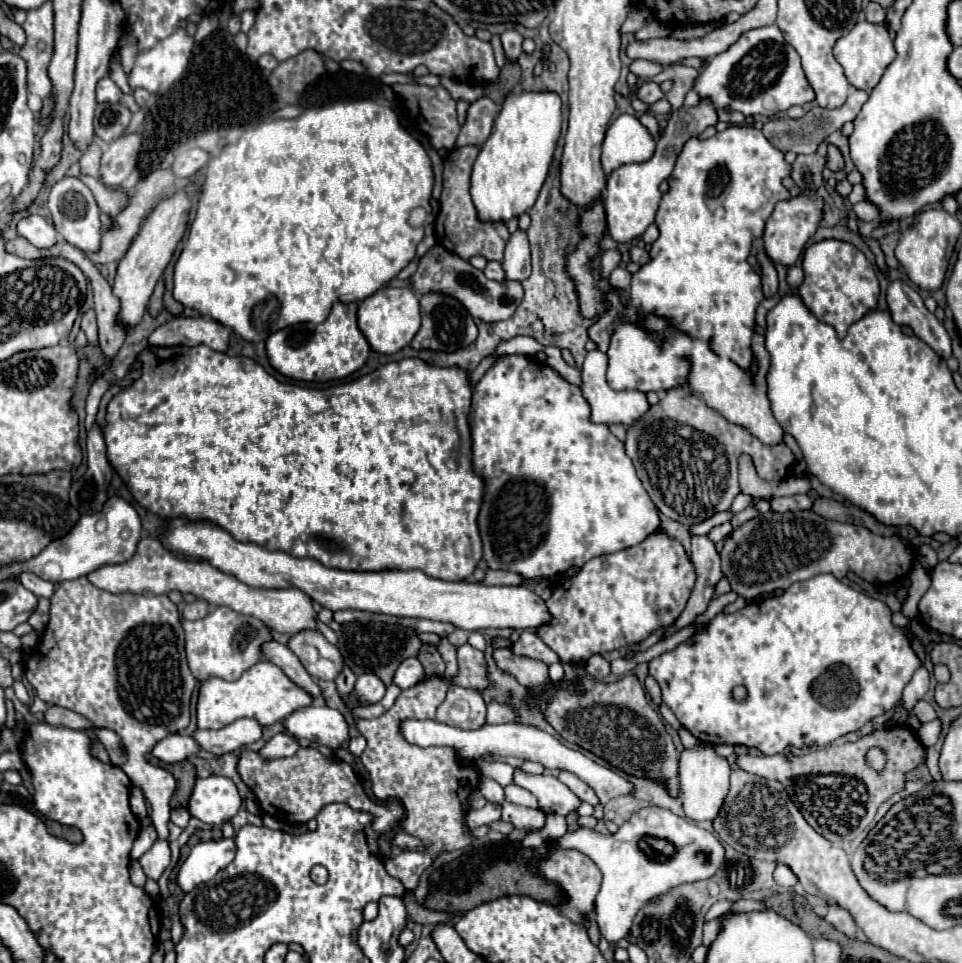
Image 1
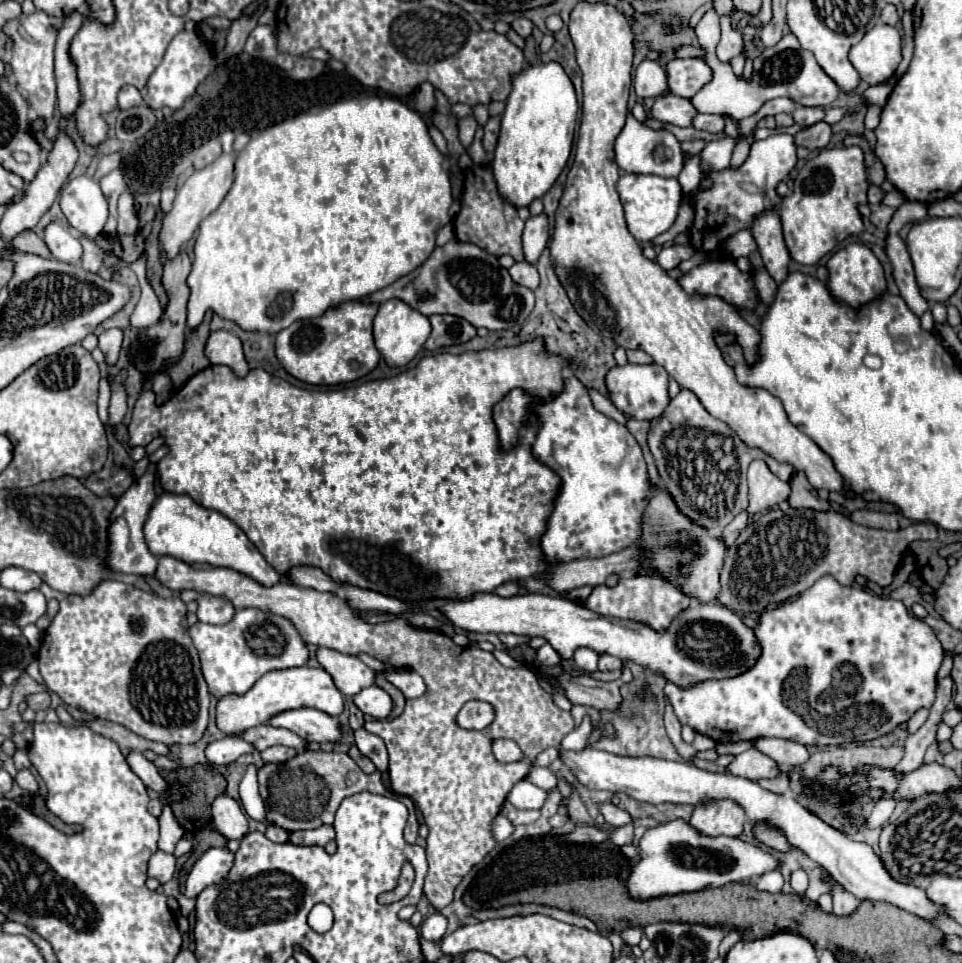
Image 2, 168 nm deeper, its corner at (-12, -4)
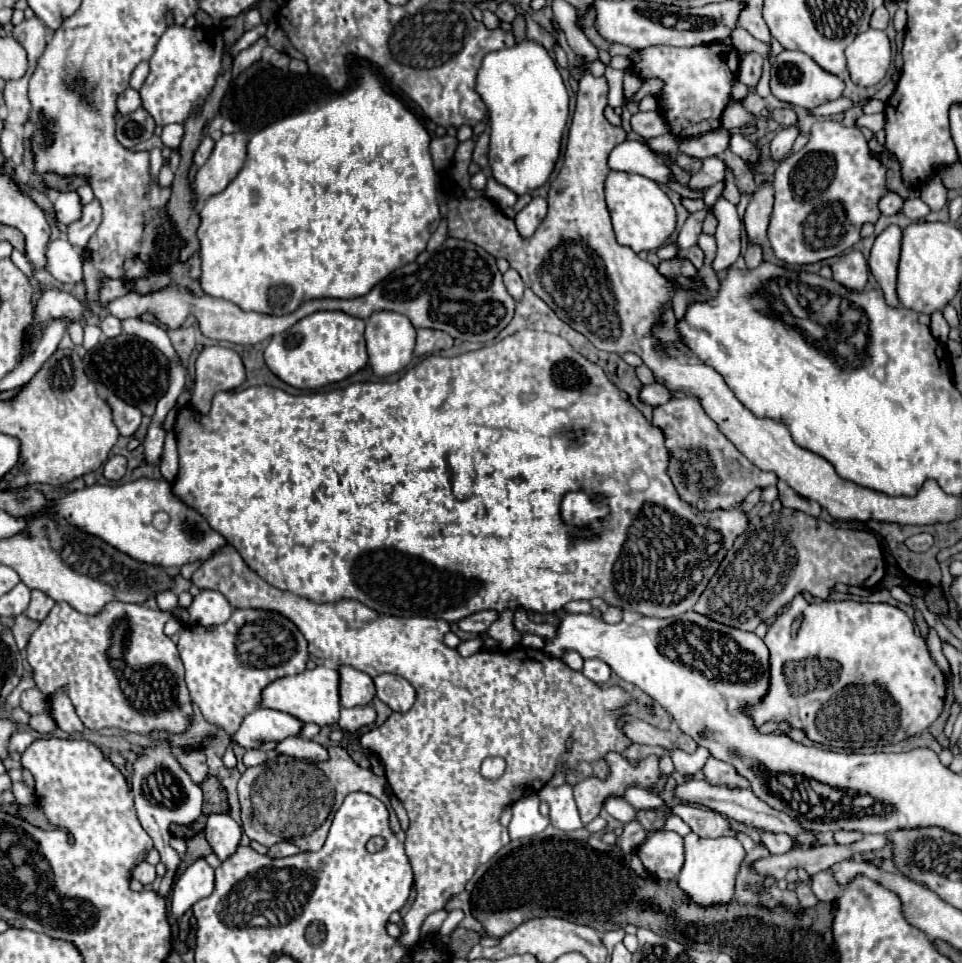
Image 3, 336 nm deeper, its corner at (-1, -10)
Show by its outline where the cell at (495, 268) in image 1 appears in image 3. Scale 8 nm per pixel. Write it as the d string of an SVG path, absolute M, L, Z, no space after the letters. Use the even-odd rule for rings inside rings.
M509 268L505 274L503 274L503 284L507 288L507 292L515 298L515 300L521 300L523 298L523 290L525 290L525 284L519 276L519 272L515 272L513 268Z

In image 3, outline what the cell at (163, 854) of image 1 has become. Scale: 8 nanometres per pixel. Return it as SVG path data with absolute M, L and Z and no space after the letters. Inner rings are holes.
M147 862L137 864L135 870L133 870L133 878L139 880L143 886L151 884L151 882L155 880L155 876L157 876L157 874L155 874L155 866L151 866L151 864L147 864Z

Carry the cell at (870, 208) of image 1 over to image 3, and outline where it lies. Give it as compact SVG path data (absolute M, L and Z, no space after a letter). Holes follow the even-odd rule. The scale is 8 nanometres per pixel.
M891 224L875 238L875 244L869 256L871 274L879 282L889 306L899 306L897 292L895 292L899 248L901 248L901 228Z

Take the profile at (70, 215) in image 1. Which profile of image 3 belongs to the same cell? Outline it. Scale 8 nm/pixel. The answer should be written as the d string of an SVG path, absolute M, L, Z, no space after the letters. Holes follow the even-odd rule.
M63 192L63 194L59 194L57 200L55 200L55 216L57 216L57 222L67 226L67 224L79 220L81 208L83 206L79 202L77 192Z

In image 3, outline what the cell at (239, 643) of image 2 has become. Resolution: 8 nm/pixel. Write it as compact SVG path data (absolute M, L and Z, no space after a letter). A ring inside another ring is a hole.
M235 608L231 618L219 626L187 626L181 630L179 654L185 664L185 682L191 692L191 700L199 706L203 716L225 730L225 734L235 734L245 714L253 712L261 702L261 690L277 678L293 676L305 670L309 660L307 640L299 628L279 612L271 610L239 610Z

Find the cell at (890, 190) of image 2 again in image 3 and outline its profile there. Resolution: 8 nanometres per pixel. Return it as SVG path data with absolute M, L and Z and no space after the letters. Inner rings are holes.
M909 198L905 200L905 206L903 206L903 214L909 216L911 220L919 220L919 218L925 218L929 214L929 206L921 200L921 198Z

